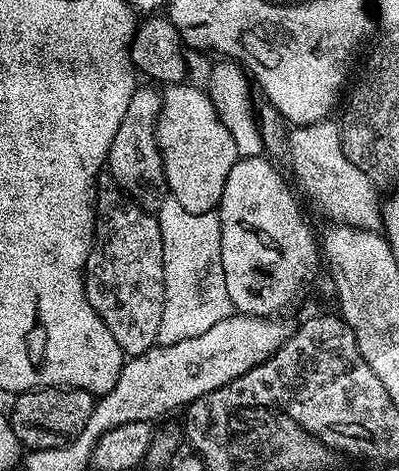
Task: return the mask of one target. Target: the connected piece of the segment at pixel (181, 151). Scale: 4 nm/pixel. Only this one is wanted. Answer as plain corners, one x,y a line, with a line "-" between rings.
192,82
170,84
161,92
161,113
157,116
157,145
165,171
168,195
192,212
211,212
221,203
227,174
237,161
235,138
223,126
208,91

